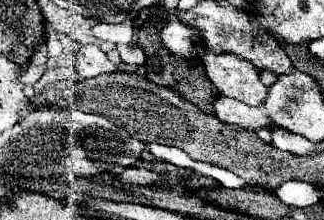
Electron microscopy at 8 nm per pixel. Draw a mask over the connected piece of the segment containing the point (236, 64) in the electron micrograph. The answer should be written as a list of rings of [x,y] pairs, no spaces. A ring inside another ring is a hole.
[[[205,49],[203,51],[203,63],[205,63],[207,77],[211,79],[211,83],[215,85],[215,89],[223,97],[237,99],[237,101],[241,101],[245,105],[259,105],[267,97],[267,87],[259,81],[259,71],[251,63],[247,63],[245,59],[239,59],[237,55],[211,55]]]

